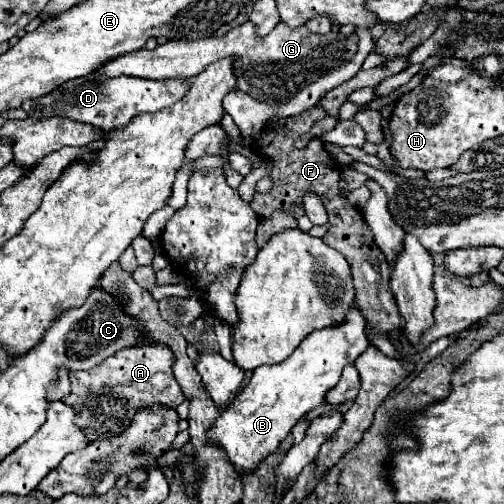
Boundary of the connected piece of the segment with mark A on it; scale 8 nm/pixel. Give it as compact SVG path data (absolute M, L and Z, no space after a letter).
M156 343L120 349L120 353L104 359L88 371L72 371L70 383L72 391L62 401L78 411L76 425L84 429L88 443L120 435L132 423L136 411L144 407L162 405L176 409L184 401L184 395L172 375L172 353L168 347Z

